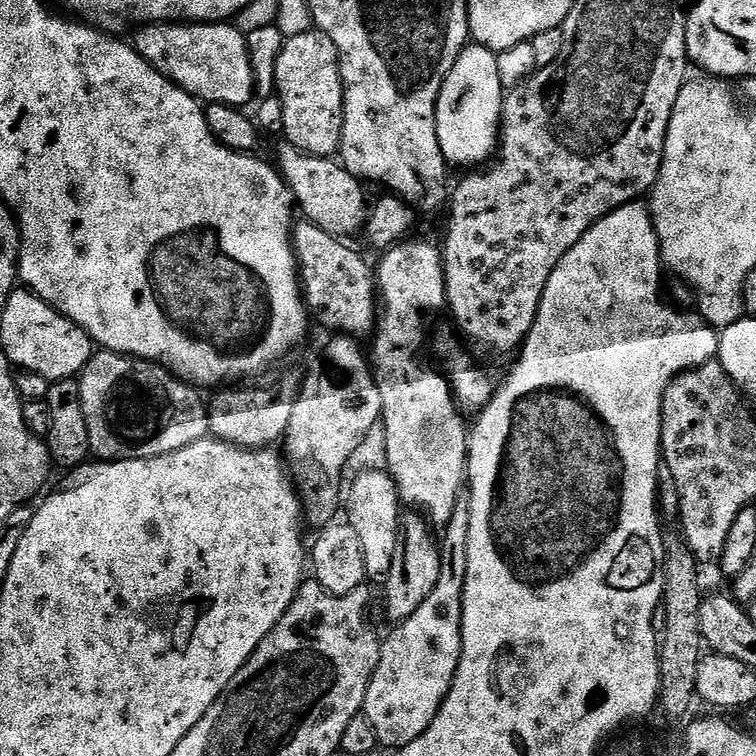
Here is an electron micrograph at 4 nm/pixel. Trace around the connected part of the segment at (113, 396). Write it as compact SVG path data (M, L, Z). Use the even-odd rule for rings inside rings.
M100 350L93 355L92 361L84 367L78 379L80 381L80 397L82 398L82 414L86 418L86 430L90 434L91 455L97 461L111 462L113 460L149 460L150 458L158 458L166 454L174 454L178 450L205 439L209 435L208 404L206 400L199 396L201 393L193 385L181 380L179 376L173 376L167 368L161 368L158 364L146 360L137 360L131 356L122 356L118 352Z

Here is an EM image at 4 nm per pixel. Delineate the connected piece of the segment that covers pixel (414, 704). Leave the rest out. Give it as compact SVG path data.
M461 498L443 529L444 544L442 540L439 545L440 573L430 598L426 598L426 602L422 602L410 618L399 621L393 627L396 629L389 634L388 641L383 641L362 709L362 715L370 722L377 741L383 747L385 744L388 748L399 750L423 734L430 722L434 722L456 677L460 661L460 623L469 526L468 501Z

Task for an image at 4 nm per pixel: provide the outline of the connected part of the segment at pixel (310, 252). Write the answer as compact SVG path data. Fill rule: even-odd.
M300 222L293 227L292 248L296 252L300 291L311 319L329 328L329 333L368 338L378 324L378 289L374 268L344 244L347 243L343 239L326 234L326 230L313 224Z

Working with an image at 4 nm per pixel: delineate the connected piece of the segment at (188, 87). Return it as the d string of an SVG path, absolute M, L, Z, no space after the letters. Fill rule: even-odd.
M169 22L166 24L146 24L139 29L140 32L134 39L134 47L137 55L146 62L150 62L150 66L154 66L154 70L158 70L158 74L162 74L171 82L176 84L182 90L186 90L190 95L196 97L197 100L208 106L227 106L229 108L243 109L244 104L248 104L254 100L256 83L254 82L254 70L250 66L250 54L248 53L248 38L247 35L237 30L235 23L232 22L217 22L214 24L201 24L199 22Z

